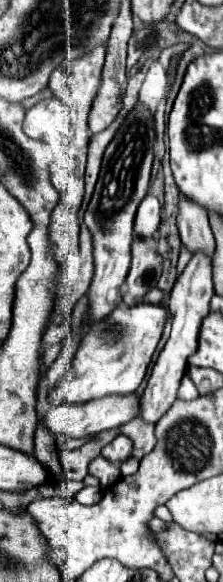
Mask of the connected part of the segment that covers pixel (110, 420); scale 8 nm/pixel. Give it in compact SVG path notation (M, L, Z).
M132 393L132 395L126 395L124 399L92 399L92 403L80 403L80 405L66 405L66 403L54 405L44 413L42 423L54 437L66 435L72 439L86 439L100 431L120 427L120 425L132 421L138 415L138 409L140 409L138 399Z

